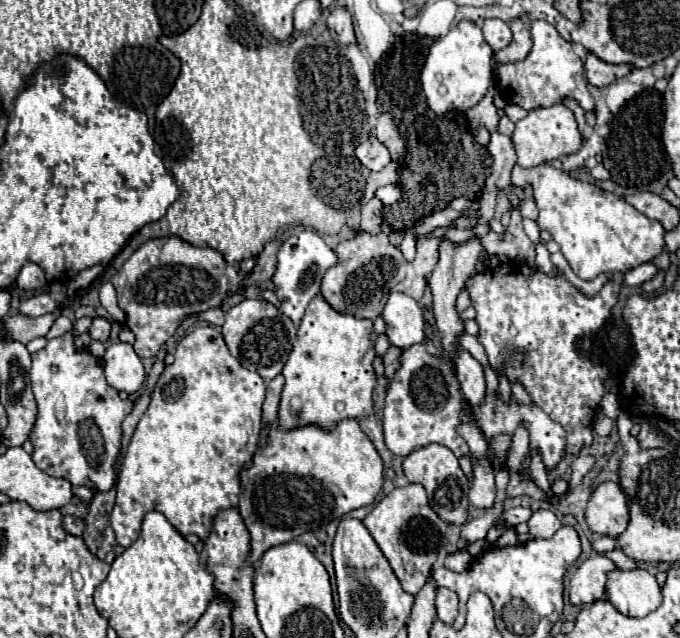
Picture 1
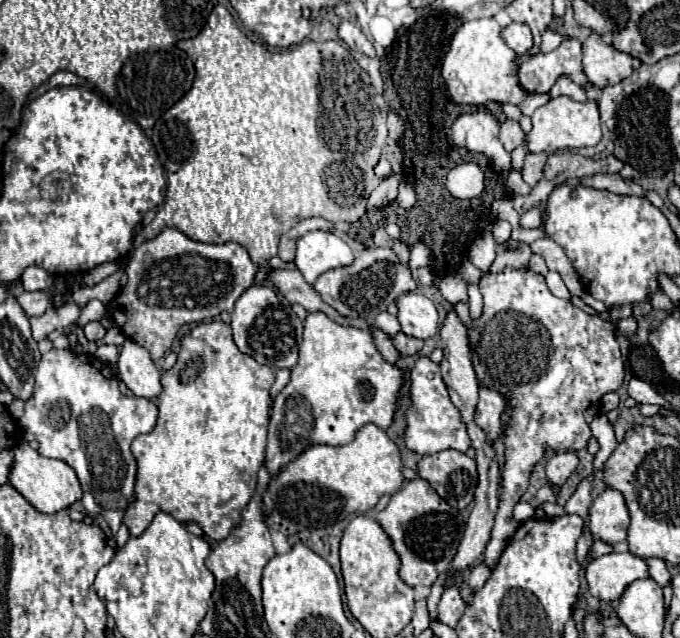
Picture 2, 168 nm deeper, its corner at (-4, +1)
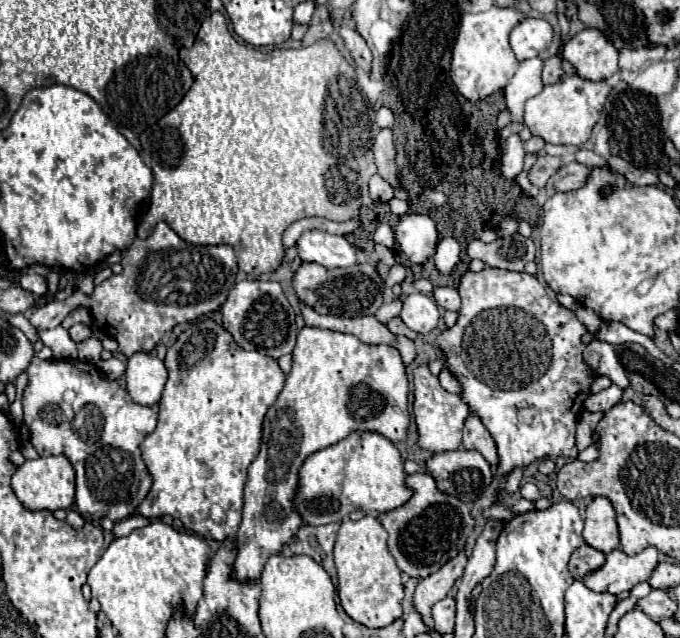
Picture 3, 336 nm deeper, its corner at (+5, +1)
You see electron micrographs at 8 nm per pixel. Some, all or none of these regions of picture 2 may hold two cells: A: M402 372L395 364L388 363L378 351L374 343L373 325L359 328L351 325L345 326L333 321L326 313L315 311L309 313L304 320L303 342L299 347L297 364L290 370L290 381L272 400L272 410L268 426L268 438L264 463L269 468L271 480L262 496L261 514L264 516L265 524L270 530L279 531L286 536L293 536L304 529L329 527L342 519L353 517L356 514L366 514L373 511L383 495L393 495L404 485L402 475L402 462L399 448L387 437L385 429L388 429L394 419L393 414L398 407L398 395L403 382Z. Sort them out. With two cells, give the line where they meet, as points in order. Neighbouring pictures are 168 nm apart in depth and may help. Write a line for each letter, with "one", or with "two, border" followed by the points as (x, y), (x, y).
A: two, border (384, 429), (368, 422), (345, 444), (310, 444), (272, 476)

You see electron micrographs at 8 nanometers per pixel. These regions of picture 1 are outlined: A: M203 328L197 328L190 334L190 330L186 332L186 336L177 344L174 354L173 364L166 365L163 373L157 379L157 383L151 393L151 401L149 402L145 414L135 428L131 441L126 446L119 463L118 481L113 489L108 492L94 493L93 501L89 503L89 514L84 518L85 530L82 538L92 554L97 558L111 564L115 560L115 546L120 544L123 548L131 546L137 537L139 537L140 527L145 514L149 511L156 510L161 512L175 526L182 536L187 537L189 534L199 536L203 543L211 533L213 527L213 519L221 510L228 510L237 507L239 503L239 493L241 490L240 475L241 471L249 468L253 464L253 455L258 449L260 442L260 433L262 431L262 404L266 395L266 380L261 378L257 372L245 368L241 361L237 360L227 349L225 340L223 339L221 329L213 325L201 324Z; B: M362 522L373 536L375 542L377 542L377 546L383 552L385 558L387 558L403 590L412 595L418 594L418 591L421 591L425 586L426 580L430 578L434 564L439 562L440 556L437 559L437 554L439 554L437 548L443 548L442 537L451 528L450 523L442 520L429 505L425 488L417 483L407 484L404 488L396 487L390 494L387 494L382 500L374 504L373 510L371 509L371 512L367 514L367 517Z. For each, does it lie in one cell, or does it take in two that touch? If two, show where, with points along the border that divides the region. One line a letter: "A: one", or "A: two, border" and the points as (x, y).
A: two, border (115, 486), (115, 498), (109, 514), (109, 525), (117, 543)
B: one

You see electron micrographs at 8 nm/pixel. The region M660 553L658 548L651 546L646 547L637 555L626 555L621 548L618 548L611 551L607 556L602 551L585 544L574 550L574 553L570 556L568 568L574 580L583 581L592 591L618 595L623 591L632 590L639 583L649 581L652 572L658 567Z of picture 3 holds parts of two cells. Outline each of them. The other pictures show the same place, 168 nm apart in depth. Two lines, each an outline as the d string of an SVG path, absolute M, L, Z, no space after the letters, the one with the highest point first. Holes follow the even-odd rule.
M585 544L574 550L570 556L568 568L572 578L577 581L583 581L586 575L597 571L604 565L607 555Z
M655 546L646 547L637 555L626 555L621 548L611 551L600 569L586 575L583 583L599 593L615 595L632 590L636 585L649 581L658 567L660 551Z

